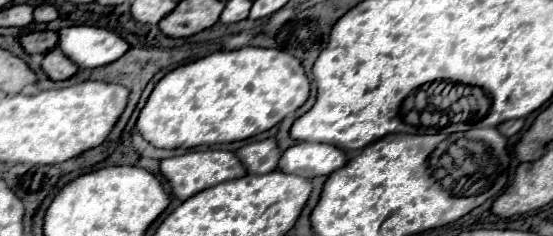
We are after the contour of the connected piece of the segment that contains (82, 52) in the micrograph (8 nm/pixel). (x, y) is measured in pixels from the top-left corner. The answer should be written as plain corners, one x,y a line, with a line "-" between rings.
72,26
60,32
60,50
78,68
98,68
116,62
130,50
130,44
118,34
96,26

